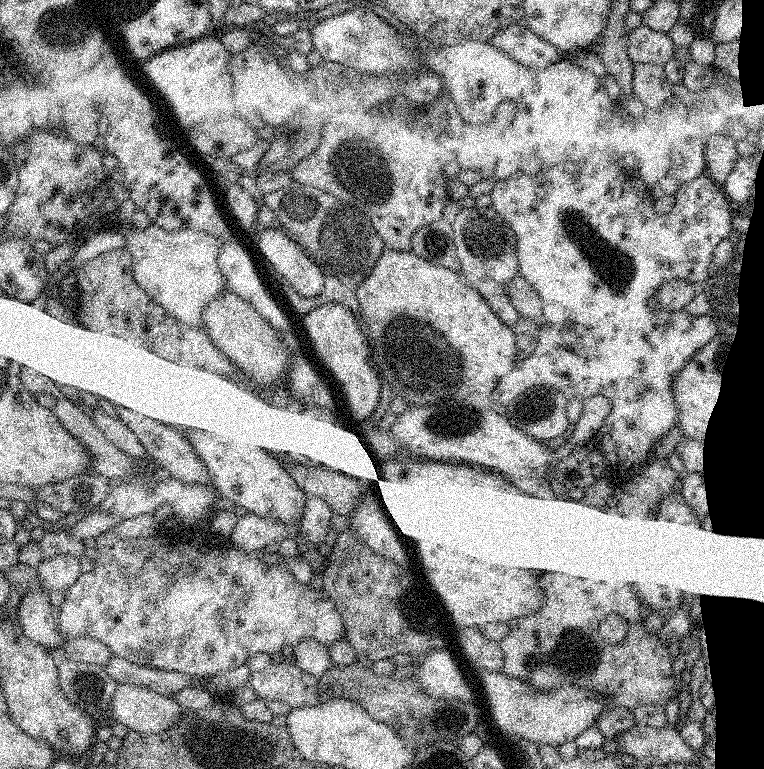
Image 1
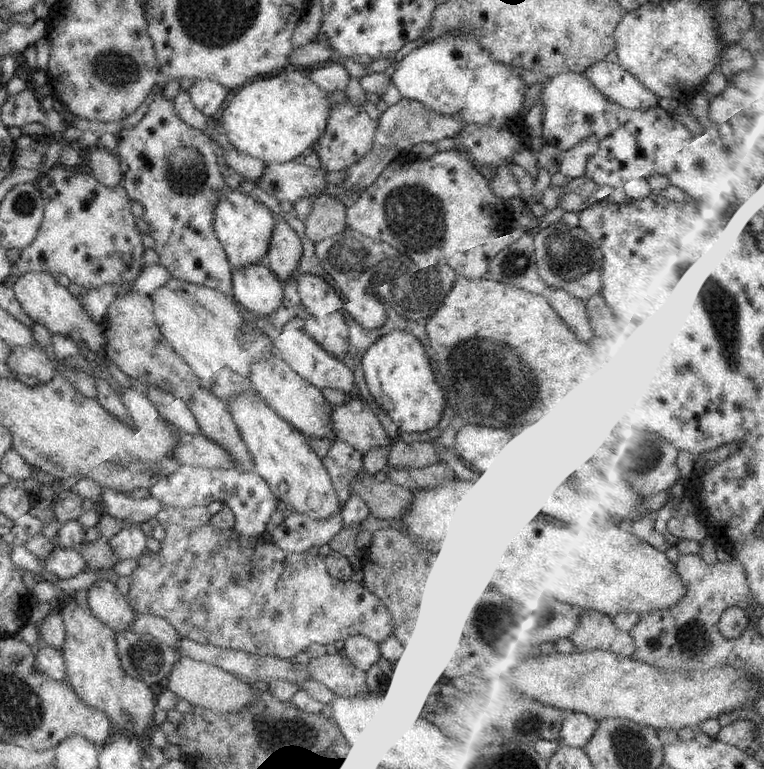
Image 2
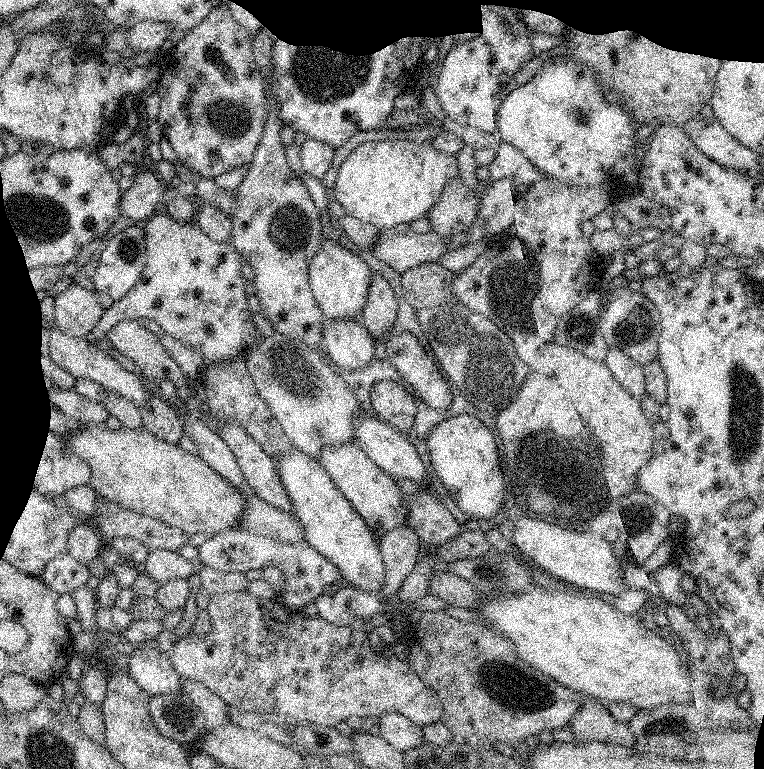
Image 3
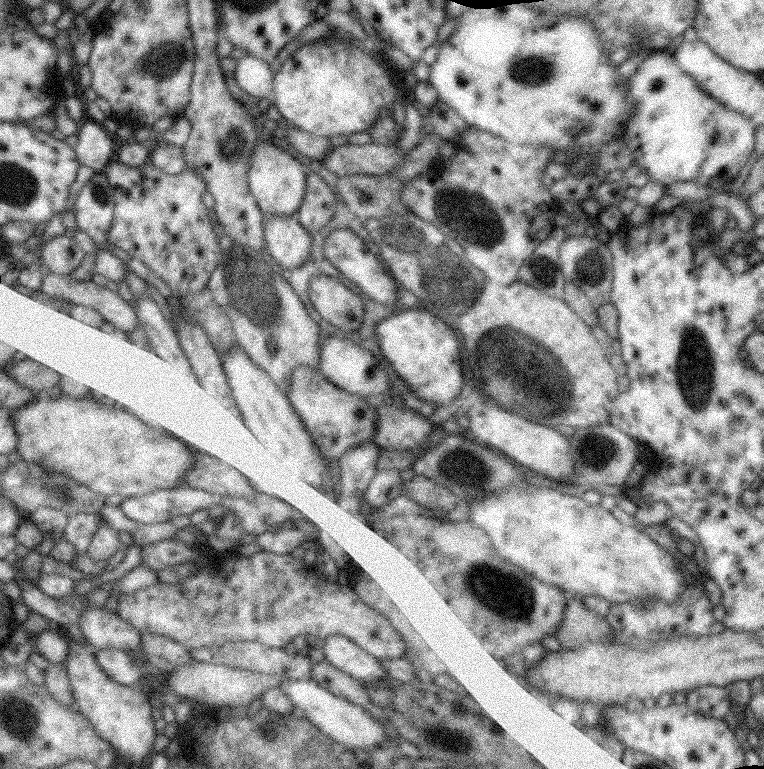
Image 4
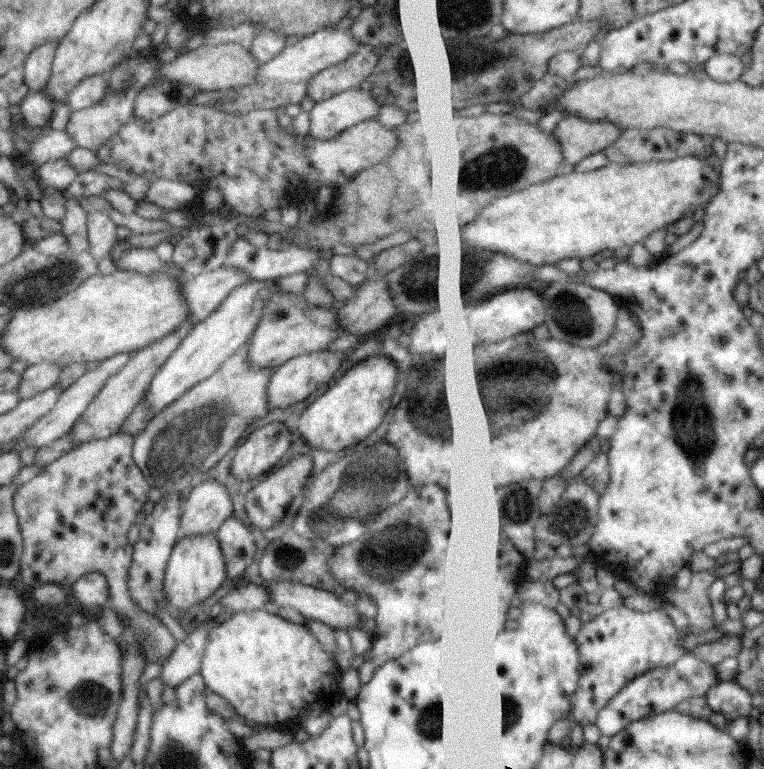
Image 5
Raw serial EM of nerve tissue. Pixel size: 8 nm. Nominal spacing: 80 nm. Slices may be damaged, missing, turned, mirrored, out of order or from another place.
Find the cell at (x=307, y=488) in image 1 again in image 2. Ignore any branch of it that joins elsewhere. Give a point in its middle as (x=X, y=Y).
(x=386, y=501)

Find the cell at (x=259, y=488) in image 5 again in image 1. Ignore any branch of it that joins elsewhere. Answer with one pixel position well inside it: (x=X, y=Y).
(x=281, y=251)

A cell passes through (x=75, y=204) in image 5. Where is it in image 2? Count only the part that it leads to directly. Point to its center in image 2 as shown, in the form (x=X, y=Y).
(x=136, y=511)

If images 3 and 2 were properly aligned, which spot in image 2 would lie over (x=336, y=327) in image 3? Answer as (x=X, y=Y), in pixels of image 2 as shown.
(x=238, y=264)

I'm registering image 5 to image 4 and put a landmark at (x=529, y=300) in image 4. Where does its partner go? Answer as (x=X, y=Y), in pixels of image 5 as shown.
(x=496, y=471)

